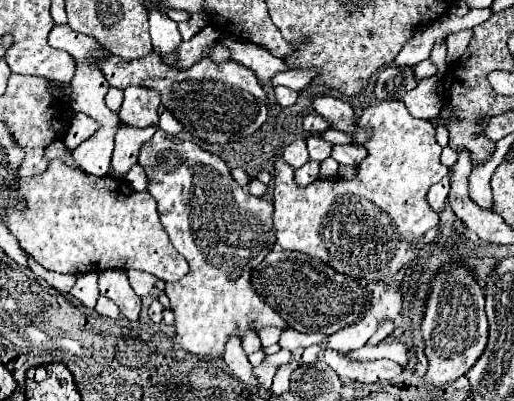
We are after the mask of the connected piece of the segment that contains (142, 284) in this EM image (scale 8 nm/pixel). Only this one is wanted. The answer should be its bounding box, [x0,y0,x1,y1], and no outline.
[127,271,157,297]

